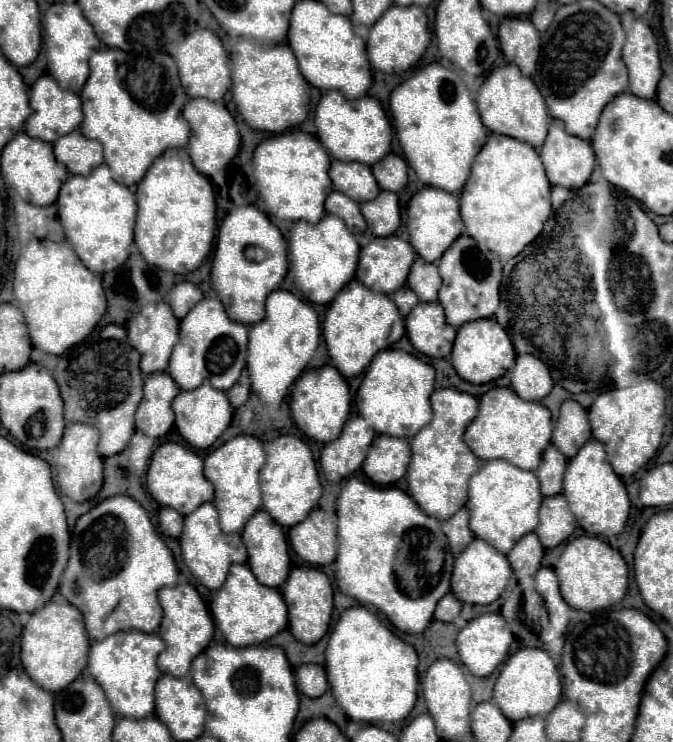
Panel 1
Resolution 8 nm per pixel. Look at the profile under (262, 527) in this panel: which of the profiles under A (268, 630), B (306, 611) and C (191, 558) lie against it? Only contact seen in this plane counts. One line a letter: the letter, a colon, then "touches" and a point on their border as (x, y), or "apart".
A: touches (257, 578)
B: touches (287, 576)
C: touches (245, 546)

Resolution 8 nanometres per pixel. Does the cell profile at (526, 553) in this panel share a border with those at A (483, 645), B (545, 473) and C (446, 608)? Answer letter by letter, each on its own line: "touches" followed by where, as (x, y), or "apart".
A: apart
B: apart
C: apart

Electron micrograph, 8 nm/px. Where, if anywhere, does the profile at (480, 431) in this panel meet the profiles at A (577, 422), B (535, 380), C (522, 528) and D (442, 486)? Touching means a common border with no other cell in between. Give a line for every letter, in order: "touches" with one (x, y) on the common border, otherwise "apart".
A: touches (552, 431)
B: touches (522, 397)
C: touches (509, 463)
D: touches (464, 431)

